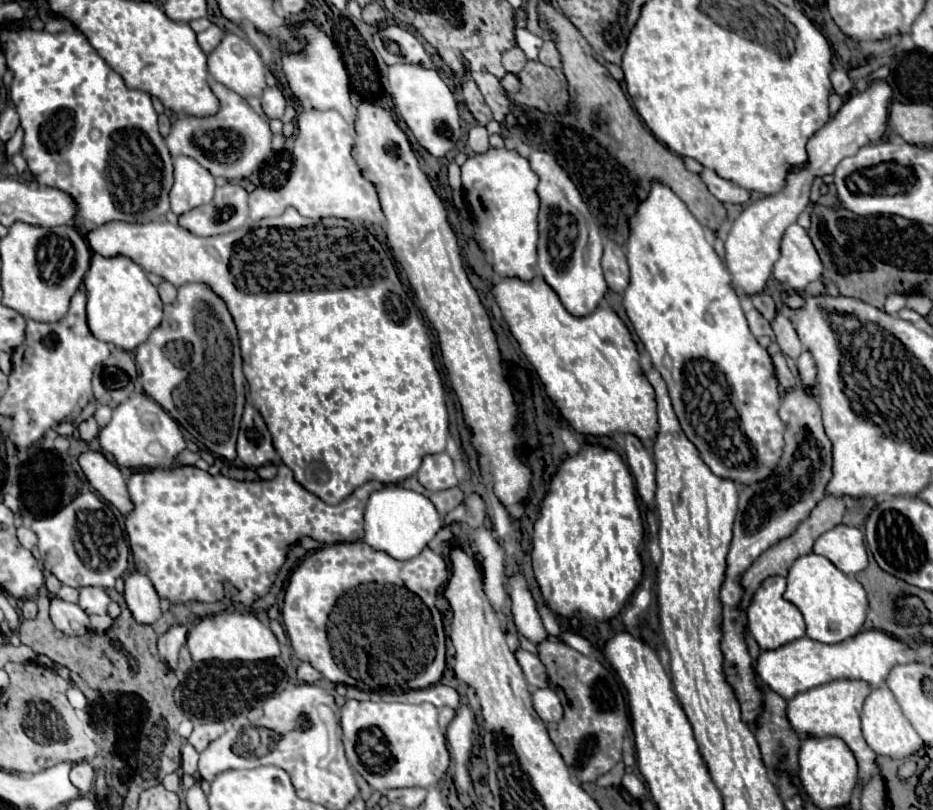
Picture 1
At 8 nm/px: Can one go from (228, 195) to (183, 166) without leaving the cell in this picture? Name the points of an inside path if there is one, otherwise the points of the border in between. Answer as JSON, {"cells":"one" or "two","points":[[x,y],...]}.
{"cells":"two","points":[[175,217],[200,207],[200,205],[212,202],[215,190],[219,184]]}

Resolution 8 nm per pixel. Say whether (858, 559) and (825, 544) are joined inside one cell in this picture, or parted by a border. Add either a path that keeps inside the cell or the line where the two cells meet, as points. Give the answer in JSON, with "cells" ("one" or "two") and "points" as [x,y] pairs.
{"cells":"one","points":[[828,545]]}

